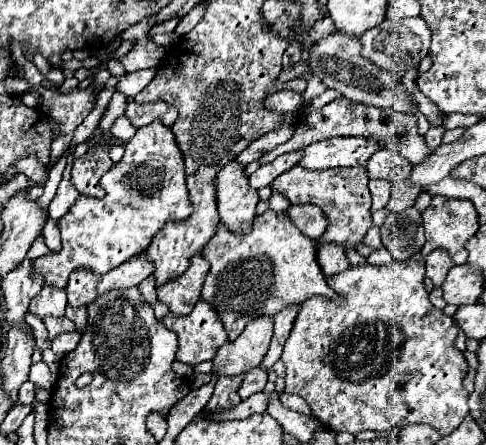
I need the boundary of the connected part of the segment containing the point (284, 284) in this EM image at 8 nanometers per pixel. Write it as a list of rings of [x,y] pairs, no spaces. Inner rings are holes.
[[[267,210],[265,214],[255,216],[253,230],[241,236],[219,226],[205,246],[203,258],[211,268],[203,282],[201,298],[213,304],[229,340],[237,338],[247,322],[261,316],[275,316],[283,308],[301,304],[311,296],[323,296],[329,300],[341,298],[327,286],[317,262],[315,242],[301,234],[285,212],[277,214]]]

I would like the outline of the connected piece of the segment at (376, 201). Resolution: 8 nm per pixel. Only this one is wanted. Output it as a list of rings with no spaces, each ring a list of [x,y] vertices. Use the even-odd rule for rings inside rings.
[[[369,180],[369,190],[371,190],[371,210],[383,210],[389,202],[389,182],[385,180]]]

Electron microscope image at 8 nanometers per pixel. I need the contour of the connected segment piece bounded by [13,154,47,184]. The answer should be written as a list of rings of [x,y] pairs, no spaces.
[[[33,154],[17,160],[13,166],[17,168],[17,172],[25,174],[29,180],[33,180],[33,182],[37,182],[37,184],[43,184],[43,182],[47,180],[45,166],[43,166],[43,164],[37,160],[37,156],[33,156]]]

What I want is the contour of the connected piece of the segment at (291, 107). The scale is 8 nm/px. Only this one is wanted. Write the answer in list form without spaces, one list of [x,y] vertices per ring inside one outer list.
[[[279,90],[273,92],[271,96],[265,98],[265,108],[269,108],[271,112],[277,114],[287,114],[287,112],[295,112],[303,106],[303,98],[299,92],[291,92],[291,90]]]

